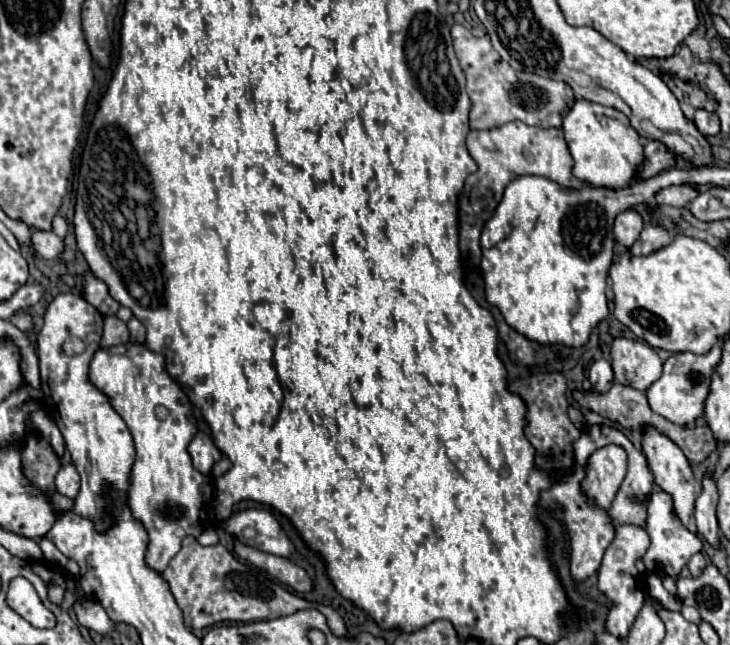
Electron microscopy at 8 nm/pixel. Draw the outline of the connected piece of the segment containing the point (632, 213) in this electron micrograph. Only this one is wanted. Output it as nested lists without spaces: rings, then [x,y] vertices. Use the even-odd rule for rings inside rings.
[[[627,209],[615,217],[613,233],[615,233],[615,239],[625,247],[631,247],[635,243],[641,229],[643,229],[643,219],[635,209]]]

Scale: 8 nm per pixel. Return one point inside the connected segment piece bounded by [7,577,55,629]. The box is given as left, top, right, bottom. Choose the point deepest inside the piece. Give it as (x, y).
(21, 597)

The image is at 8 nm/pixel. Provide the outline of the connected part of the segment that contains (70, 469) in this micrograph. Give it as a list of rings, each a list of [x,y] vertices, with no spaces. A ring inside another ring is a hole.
[[[63,465],[55,477],[55,489],[69,497],[69,499],[75,499],[77,493],[79,493],[79,473],[73,465]]]

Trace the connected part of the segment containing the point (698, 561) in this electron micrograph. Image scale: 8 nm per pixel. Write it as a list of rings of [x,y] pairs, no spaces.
[[[695,553],[691,559],[689,559],[689,563],[687,563],[687,567],[689,567],[689,571],[691,571],[691,575],[693,577],[699,577],[701,573],[703,573],[703,569],[707,567],[707,557],[705,557],[705,553]]]

